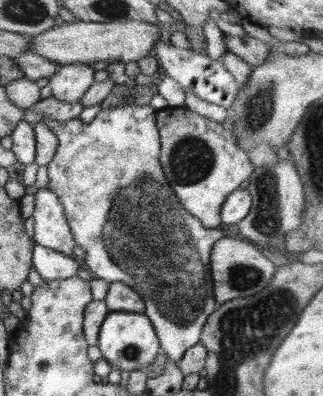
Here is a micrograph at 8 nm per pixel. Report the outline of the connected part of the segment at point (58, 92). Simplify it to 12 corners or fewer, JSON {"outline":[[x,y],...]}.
{"outline":[[59,66],[51,96],[78,102],[95,82],[93,66]]}

